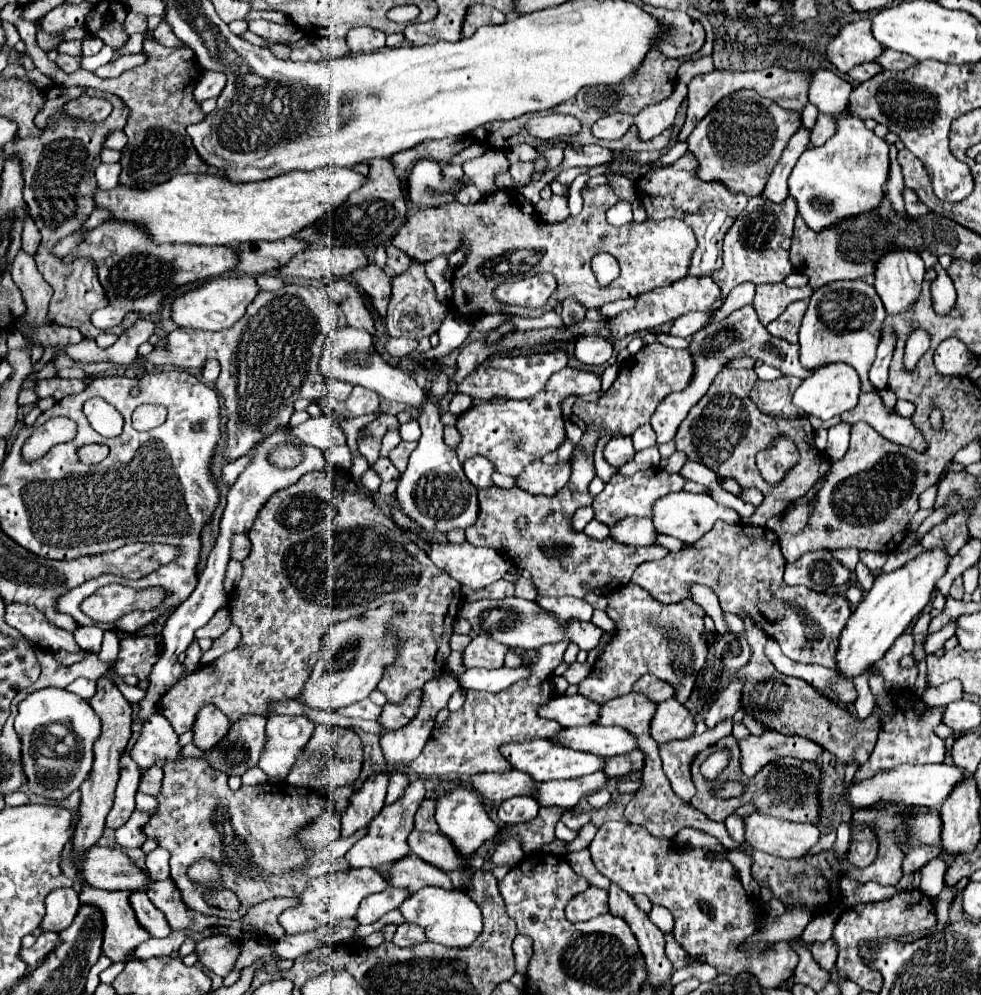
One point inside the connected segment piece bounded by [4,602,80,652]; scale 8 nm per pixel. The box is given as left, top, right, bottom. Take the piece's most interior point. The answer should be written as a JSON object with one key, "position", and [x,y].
{"position":[28,621]}

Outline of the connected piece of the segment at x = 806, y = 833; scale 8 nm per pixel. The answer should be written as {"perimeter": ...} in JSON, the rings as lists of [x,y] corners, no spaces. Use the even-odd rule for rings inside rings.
{"perimeter":[[[768,814],[744,816],[744,842],[780,858],[804,858],[818,842],[820,832],[812,824],[796,824]]]}

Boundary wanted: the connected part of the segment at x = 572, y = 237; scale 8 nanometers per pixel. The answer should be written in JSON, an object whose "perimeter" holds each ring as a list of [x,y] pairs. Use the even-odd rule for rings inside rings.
{"perimeter":[[[596,186],[580,192],[584,200],[582,214],[568,216],[564,222],[544,224],[536,216],[534,206],[512,190],[502,190],[494,194],[482,196],[476,204],[460,204],[452,202],[448,206],[418,210],[414,212],[406,224],[392,236],[392,246],[404,250],[408,256],[428,262],[434,256],[448,256],[456,250],[466,250],[464,264],[454,274],[454,310],[462,316],[476,314],[499,314],[503,312],[503,304],[494,296],[494,288],[504,282],[516,282],[520,278],[530,278],[538,272],[554,274],[558,288],[556,296],[552,296],[546,306],[538,309],[510,306],[510,313],[524,318],[536,318],[544,312],[552,310],[558,300],[568,296],[578,298],[586,308],[598,308],[606,302],[614,302],[618,298],[636,298],[648,290],[658,286],[668,286],[688,274],[690,256],[696,250],[696,236],[692,228],[676,218],[666,218],[662,222],[644,220],[636,224],[634,220],[626,226],[610,226],[606,220],[606,212],[620,198],[614,194],[612,186]],[[516,252],[532,252],[536,260],[532,262],[516,262]],[[598,252],[612,254],[622,272],[620,276],[608,284],[600,286],[590,268],[590,260]]]}

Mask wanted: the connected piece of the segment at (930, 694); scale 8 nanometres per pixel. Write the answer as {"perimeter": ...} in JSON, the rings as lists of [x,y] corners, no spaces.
{"perimeter":[[[950,680],[950,682],[942,684],[940,688],[928,688],[928,690],[924,692],[924,698],[922,698],[922,700],[924,700],[930,708],[934,708],[934,706],[946,706],[948,702],[958,700],[958,698],[962,698],[960,682]]]}

